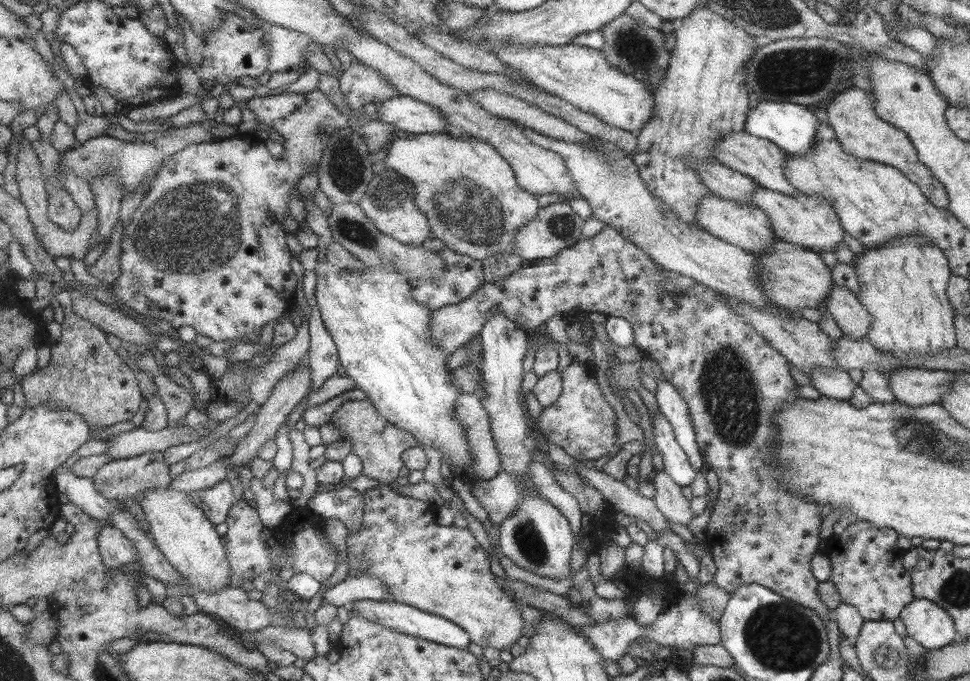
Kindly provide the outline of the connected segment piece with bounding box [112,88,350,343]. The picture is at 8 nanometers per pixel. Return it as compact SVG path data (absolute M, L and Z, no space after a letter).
M319 88L303 94L282 92L276 95L268 94L265 97L253 96L249 100L248 105L259 122L268 127L275 128L278 134L285 138L283 157L278 159L273 154L270 154L269 150L267 150L267 139L260 139L258 135L253 133L237 133L233 137L231 136L223 140L190 144L185 150L171 155L169 160L163 164L154 176L151 184L149 184L149 191L142 199L130 223L124 230L121 243L122 253L120 256L121 276L112 284L114 294L120 298L123 304L136 312L148 316L148 318L152 318L156 322L168 322L175 328L191 326L197 334L208 336L212 340L219 342L221 340L244 338L247 342L255 343L257 338L259 338L259 332L263 330L265 324L269 324L271 320L283 316L284 313L289 312L295 305L297 278L293 270L291 270L293 255L291 255L289 246L287 246L288 231L281 227L281 222L282 220L285 222L285 218L290 216L290 200L292 199L292 194L294 194L294 188L296 188L298 180L301 180L308 170L314 170L317 175L318 164L325 147L324 144L326 144L330 132L338 130L338 128L348 128L350 126L347 114L335 108L325 94L319 92Z

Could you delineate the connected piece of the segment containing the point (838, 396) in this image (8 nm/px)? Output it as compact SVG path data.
M813 367L808 374L810 386L812 386L821 397L833 400L847 401L858 385L853 383L849 375L839 367Z

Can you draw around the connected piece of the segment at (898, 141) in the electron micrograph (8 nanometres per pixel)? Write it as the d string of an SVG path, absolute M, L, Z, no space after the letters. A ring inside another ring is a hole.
M845 88L837 93L824 106L827 122L834 129L835 138L841 144L842 151L850 153L855 158L863 160L874 160L881 164L891 165L899 169L911 181L913 181L922 191L922 195L930 201L935 208L947 209L949 206L949 197L946 195L946 189L935 180L933 173L921 161L918 160L917 152L914 149L913 142L902 131L895 128L894 125L887 124L875 116L872 108L872 98L868 91L865 92L856 88Z

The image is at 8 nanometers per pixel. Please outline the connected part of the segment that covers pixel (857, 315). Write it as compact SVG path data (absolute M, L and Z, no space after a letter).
M833 283L825 305L826 312L831 315L843 335L857 340L867 334L871 317L850 290Z

